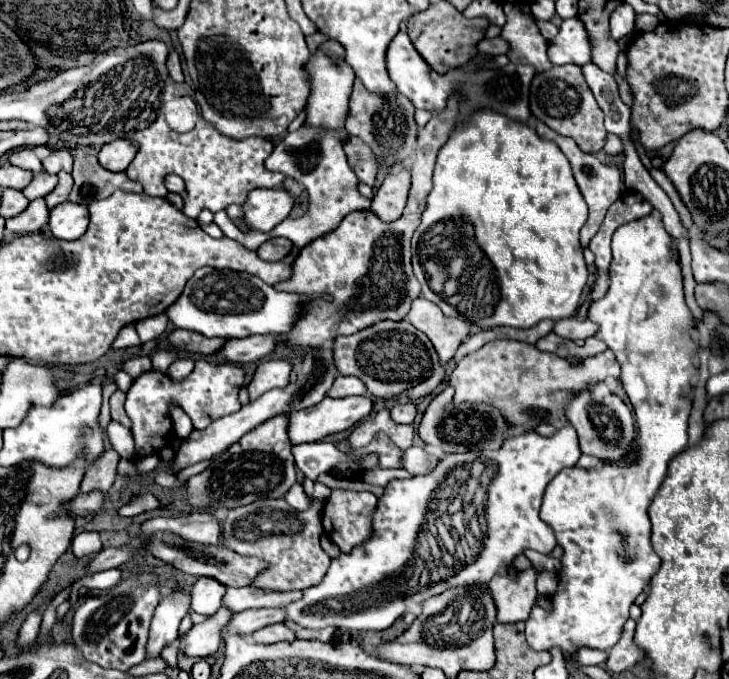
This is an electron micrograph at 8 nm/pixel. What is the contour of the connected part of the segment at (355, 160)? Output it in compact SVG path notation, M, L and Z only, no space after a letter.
M348 137L344 141L344 151L348 155L348 163L354 169L354 173L358 175L358 179L370 187L374 187L376 183L376 175L378 175L378 159L372 155L372 149L362 143L358 137Z

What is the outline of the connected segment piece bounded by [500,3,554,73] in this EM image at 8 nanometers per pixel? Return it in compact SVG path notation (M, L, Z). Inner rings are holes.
M504 3L506 25L502 27L500 37L510 45L506 53L510 63L532 65L536 73L552 69L552 61L548 59L548 41L540 35L536 19L524 15L514 3Z

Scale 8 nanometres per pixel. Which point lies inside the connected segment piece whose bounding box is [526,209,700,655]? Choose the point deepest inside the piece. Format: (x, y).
(600, 516)

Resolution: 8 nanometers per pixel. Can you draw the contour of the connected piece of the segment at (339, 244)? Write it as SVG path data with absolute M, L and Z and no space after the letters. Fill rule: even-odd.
M452 97L448 107L432 117L426 127L418 133L416 161L412 165L412 187L418 189L418 197L410 199L404 215L392 223L384 223L372 211L352 211L340 225L308 243L296 257L292 265L292 277L284 283L276 283L274 289L298 293L308 297L302 315L296 319L294 327L282 335L282 341L290 347L322 347L326 341L340 335L352 335L370 327L372 323L392 319L400 321L408 315L412 301L420 295L420 283L412 273L412 253L410 239L420 223L420 215L426 207L426 195L432 189L432 171L436 165L436 155L440 147L448 141L456 127L458 101ZM330 295L332 299L324 299Z

